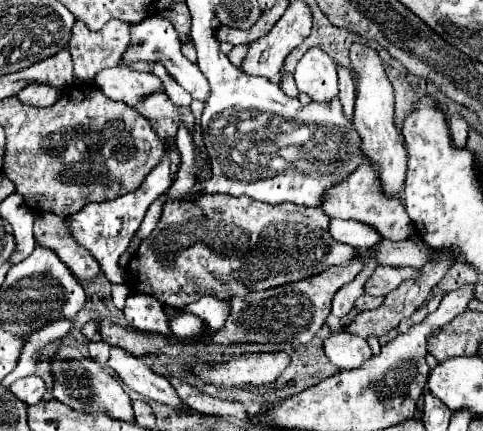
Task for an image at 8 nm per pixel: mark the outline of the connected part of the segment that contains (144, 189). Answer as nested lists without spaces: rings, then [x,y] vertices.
[[[165,156],[161,160],[161,164],[155,166],[155,170],[145,178],[145,182],[139,186],[139,190],[131,192],[131,194],[125,194],[125,196],[119,196],[117,200],[111,200],[111,202],[99,202],[99,204],[87,204],[81,212],[65,218],[69,230],[73,232],[73,238],[77,238],[77,242],[87,248],[93,258],[99,262],[101,266],[101,272],[105,274],[105,278],[109,282],[117,282],[121,284],[123,280],[123,270],[119,270],[119,256],[121,256],[121,248],[127,248],[131,238],[135,236],[135,232],[139,230],[139,224],[149,208],[149,204],[153,200],[157,200],[169,186],[171,186],[171,176],[169,176],[169,158]]]

